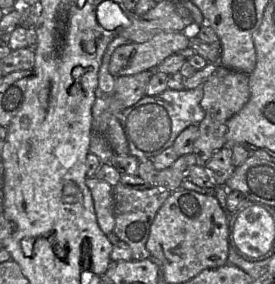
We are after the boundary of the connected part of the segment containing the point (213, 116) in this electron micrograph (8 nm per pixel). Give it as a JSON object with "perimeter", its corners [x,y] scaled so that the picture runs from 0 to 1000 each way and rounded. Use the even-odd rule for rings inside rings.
{"perimeter":[[[796,229],[738,296],[738,342],[727,370],[745,394],[745,408],[724,433],[724,475],[702,518],[702,539],[716,553],[724,577],[745,577],[778,539],[818,511],[836,511],[822,486],[825,430],[891,373],[905,345],[905,264],[829,243],[807,229]]]}

